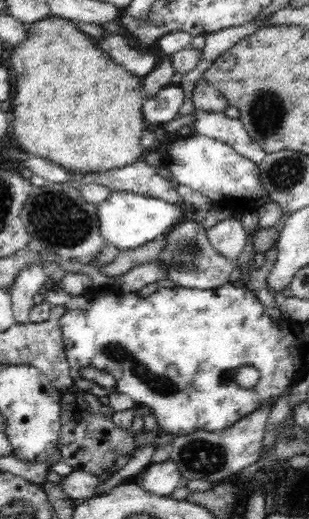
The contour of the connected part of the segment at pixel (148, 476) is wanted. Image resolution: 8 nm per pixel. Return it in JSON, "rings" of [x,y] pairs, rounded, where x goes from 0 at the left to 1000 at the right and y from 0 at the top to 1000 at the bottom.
{"rings":[[[547,884],[521,892],[489,890],[450,915],[434,919],[430,927],[469,946],[515,956],[553,956],[560,946],[566,946],[566,938],[595,931],[573,894]]]}

